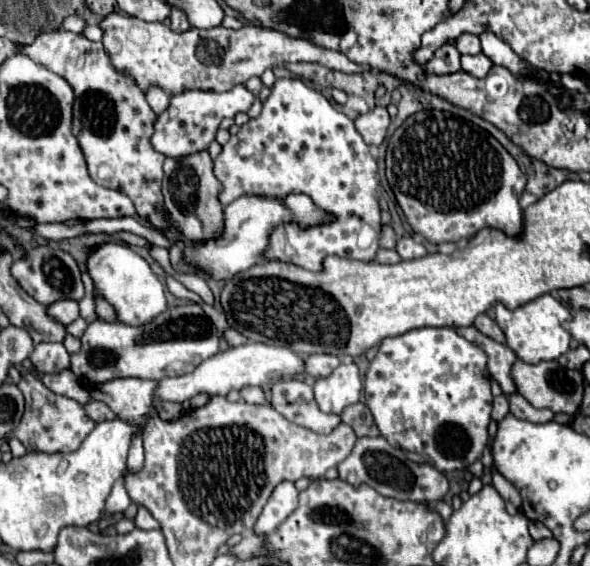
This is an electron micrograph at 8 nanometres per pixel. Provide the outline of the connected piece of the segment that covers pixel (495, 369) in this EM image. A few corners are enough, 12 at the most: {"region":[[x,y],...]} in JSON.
{"region":[[457,331],[489,355],[489,373],[505,395],[517,393],[511,367],[517,355],[507,345],[475,331]]}

